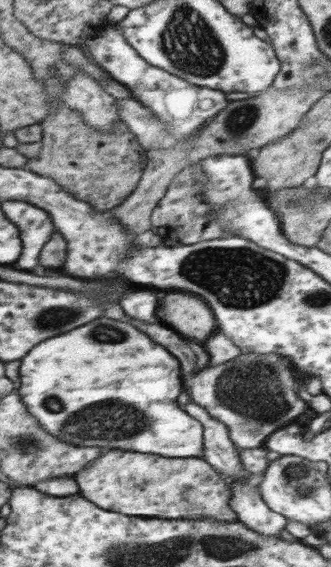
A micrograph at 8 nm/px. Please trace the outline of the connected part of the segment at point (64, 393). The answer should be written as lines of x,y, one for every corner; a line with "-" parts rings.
102,318
64,336
37,344
22,359
19,385
18,392
28,405
28,411
36,416
46,431
62,436
62,440
86,446
134,450
170,459
201,457
202,425
178,406
178,396
184,386
180,360
130,322

